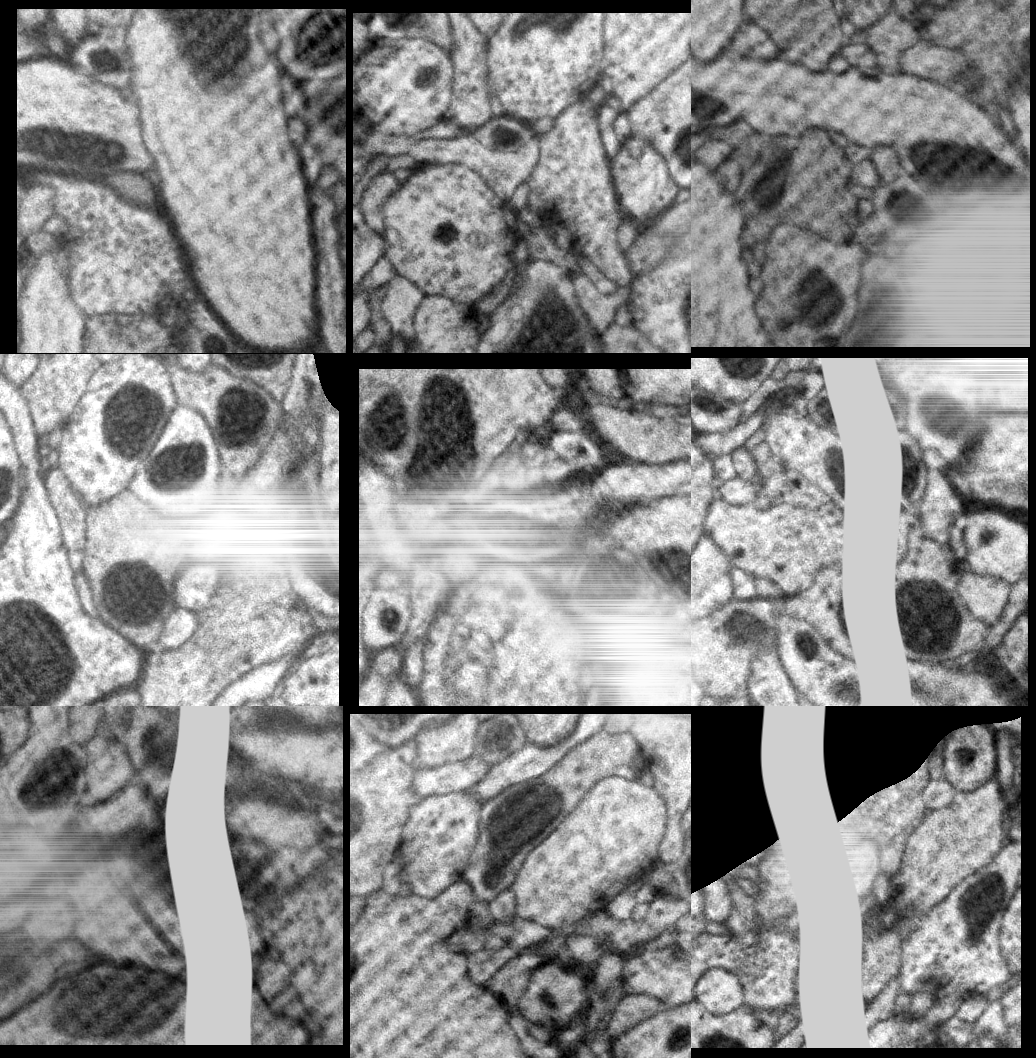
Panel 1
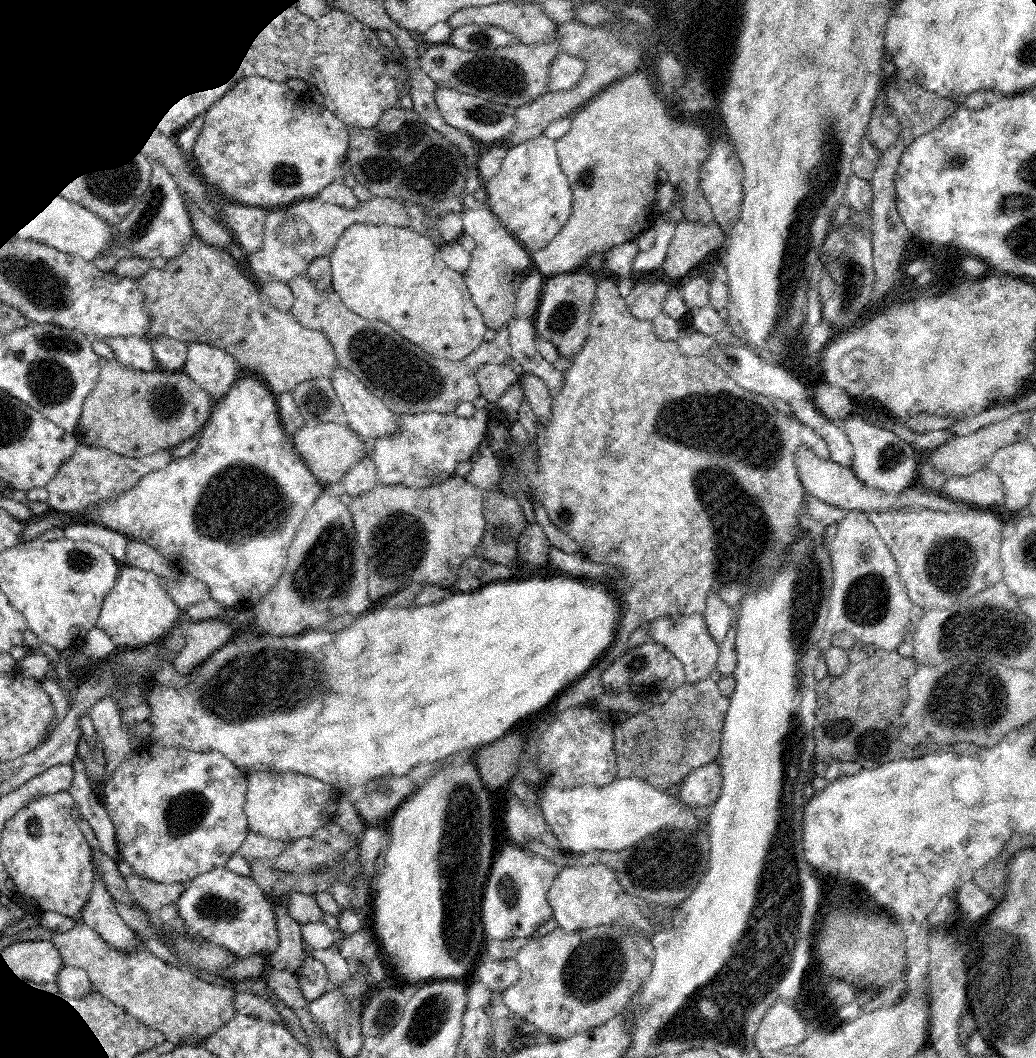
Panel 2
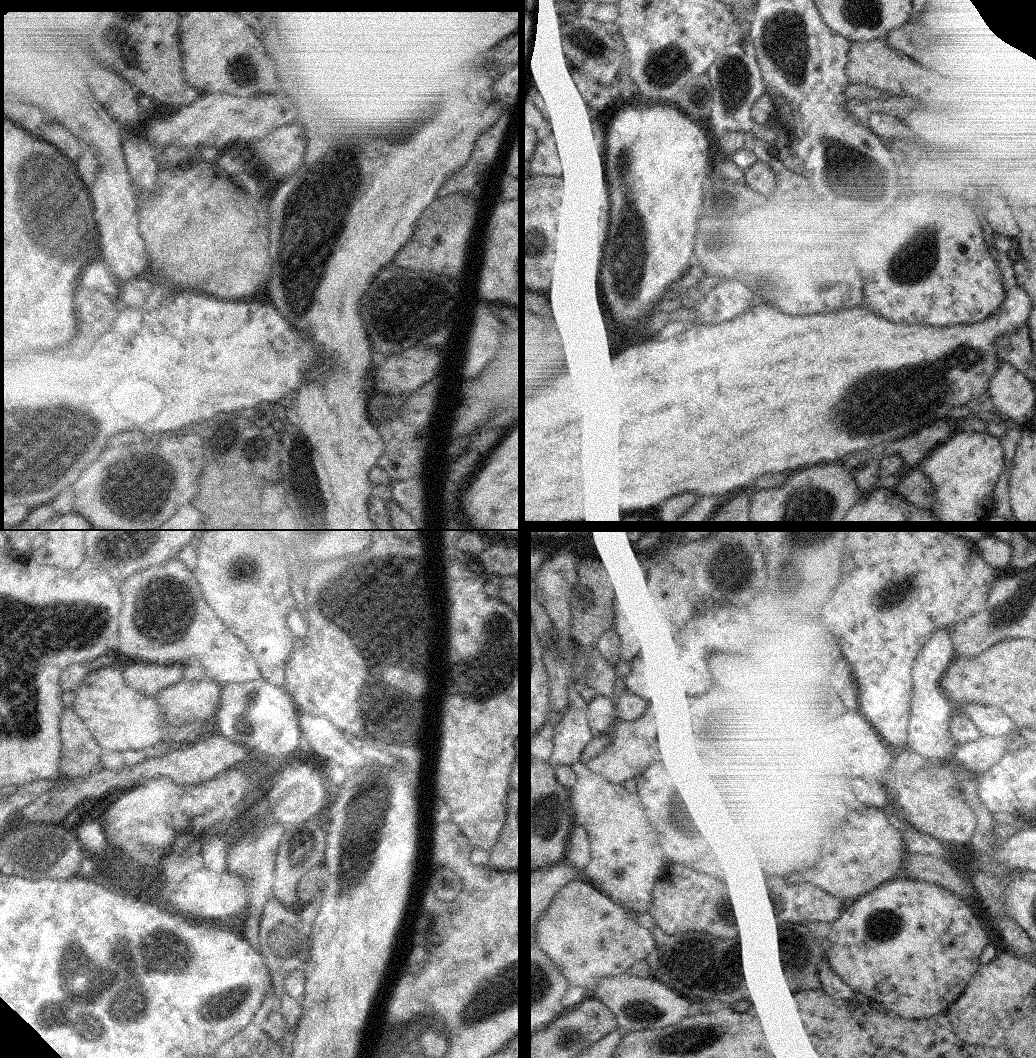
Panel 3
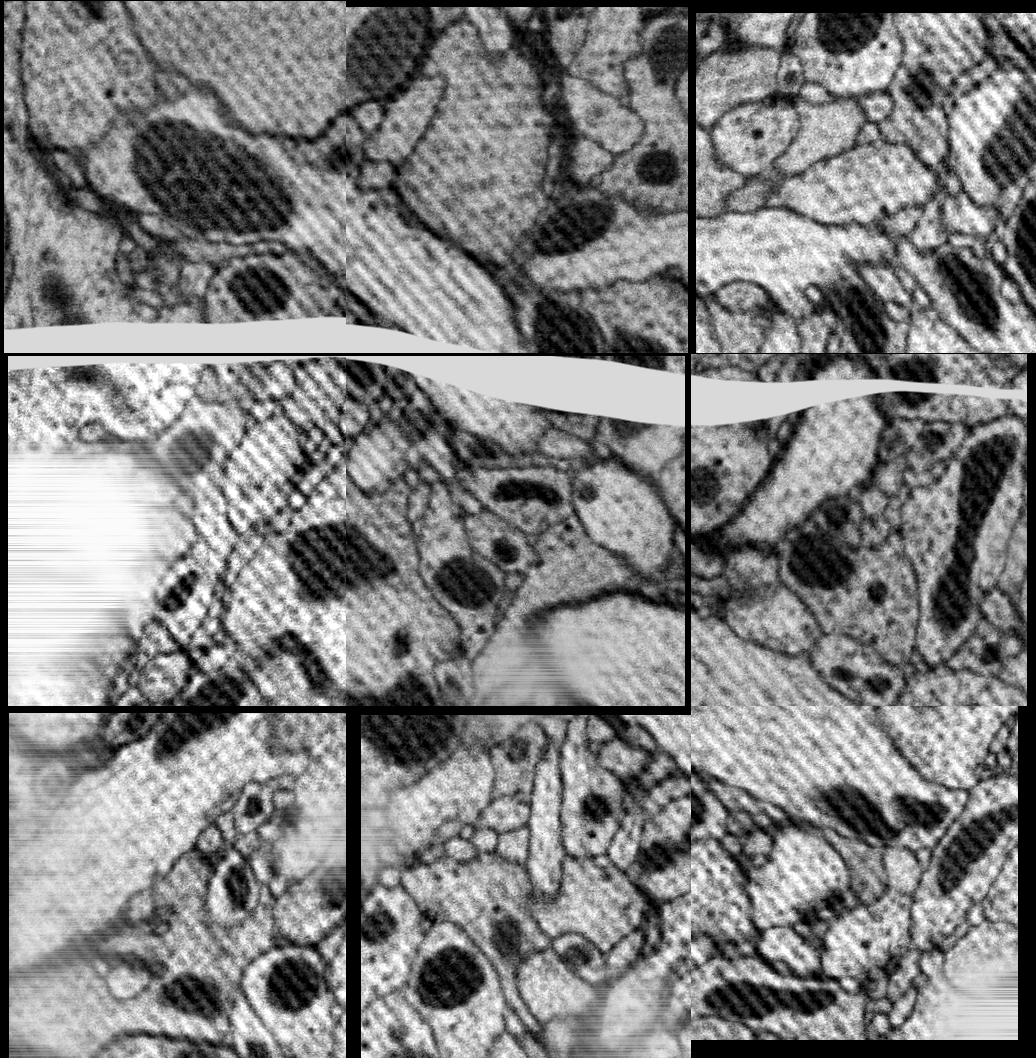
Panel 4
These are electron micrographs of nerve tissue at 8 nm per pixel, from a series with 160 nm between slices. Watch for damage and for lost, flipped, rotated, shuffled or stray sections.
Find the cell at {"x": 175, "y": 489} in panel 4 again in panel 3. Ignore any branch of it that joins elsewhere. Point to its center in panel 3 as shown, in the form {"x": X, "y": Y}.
{"x": 151, "y": 678}

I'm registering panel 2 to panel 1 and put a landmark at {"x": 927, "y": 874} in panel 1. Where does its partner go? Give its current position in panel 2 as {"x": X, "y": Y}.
{"x": 160, "y": 995}

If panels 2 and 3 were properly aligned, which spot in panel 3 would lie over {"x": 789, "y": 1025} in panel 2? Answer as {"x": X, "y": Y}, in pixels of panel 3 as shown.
{"x": 285, "y": 147}

